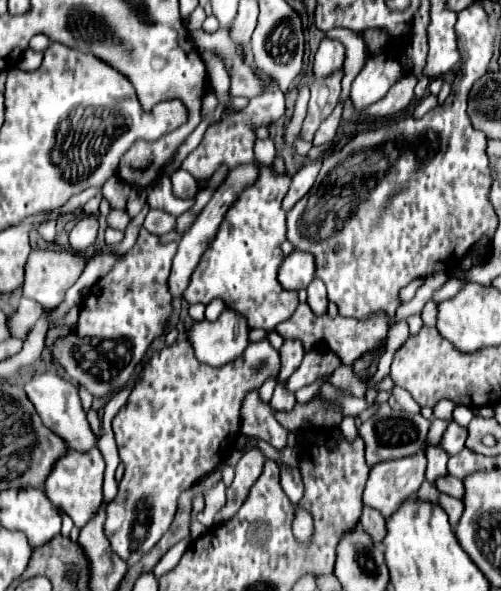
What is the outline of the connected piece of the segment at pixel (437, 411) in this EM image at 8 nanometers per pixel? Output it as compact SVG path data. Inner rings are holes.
M441 400L441 402L437 402L437 406L433 408L433 416L439 418L439 420L451 420L453 408L455 408L455 404L453 404L451 400Z

